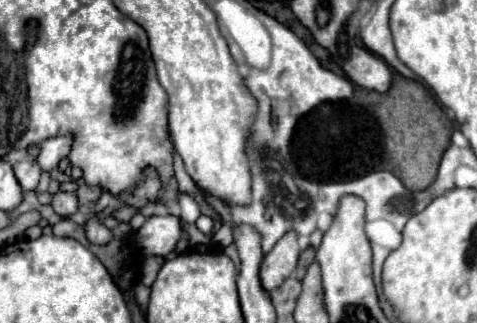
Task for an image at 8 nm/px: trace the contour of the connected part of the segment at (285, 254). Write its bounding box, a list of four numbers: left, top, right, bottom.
[259,232,299,292]

